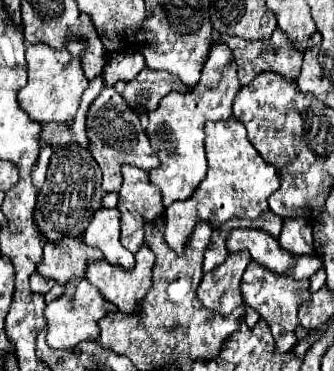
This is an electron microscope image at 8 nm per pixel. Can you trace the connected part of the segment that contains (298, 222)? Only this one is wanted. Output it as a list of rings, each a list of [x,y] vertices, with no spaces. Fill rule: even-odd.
[[[291,217],[283,221],[283,231],[277,239],[287,251],[297,255],[317,256],[313,245],[313,229],[311,223],[303,217]]]

